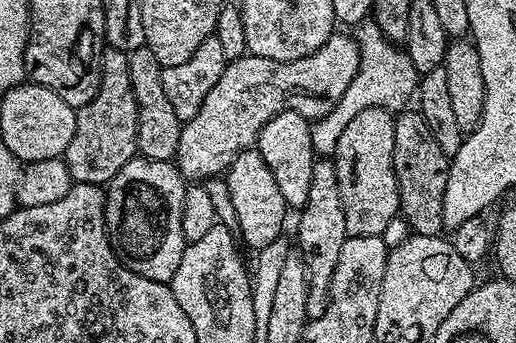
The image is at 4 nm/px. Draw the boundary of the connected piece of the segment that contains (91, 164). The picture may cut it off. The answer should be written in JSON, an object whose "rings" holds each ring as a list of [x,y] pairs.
{"rings":[[[109,46],[102,49],[102,81],[100,90],[96,90],[96,98],[88,102],[83,108],[76,111],[76,134],[72,134],[72,142],[68,142],[68,150],[65,154],[66,165],[70,171],[70,178],[76,184],[100,184],[109,185],[120,170],[124,170],[127,162],[134,159],[138,152],[136,142],[136,98],[132,94],[132,82],[128,78],[127,53]]]}

